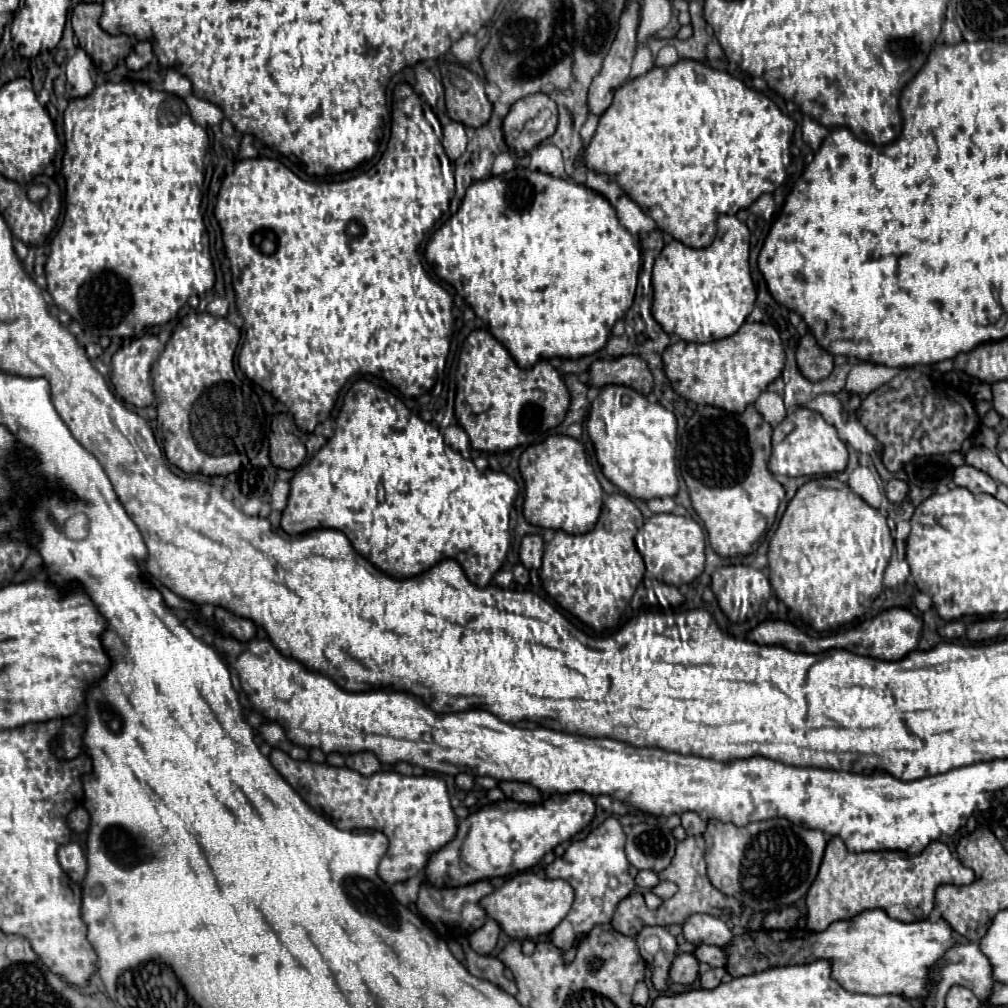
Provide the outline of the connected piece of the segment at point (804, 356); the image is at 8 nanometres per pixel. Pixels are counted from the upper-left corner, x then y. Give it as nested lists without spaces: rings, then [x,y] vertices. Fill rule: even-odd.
[[[809,332],[801,338],[795,356],[801,374],[811,382],[819,382],[827,378],[833,370],[833,356],[827,350],[819,348]]]

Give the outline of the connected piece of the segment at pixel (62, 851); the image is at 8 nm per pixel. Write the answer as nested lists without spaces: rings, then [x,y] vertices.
[[[69,842],[69,844],[59,846],[57,856],[59,856],[61,868],[69,874],[69,878],[71,878],[73,882],[81,882],[81,880],[85,878],[87,860],[85,860],[85,854],[83,854],[83,850],[81,850],[79,844]]]

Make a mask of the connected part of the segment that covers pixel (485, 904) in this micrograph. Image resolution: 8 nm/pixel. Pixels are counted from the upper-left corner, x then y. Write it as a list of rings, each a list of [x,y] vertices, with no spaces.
[[[521,872],[507,879],[507,882],[485,896],[479,906],[489,918],[493,918],[501,932],[511,938],[525,940],[549,934],[571,910],[573,888],[565,880],[547,880],[532,872]]]

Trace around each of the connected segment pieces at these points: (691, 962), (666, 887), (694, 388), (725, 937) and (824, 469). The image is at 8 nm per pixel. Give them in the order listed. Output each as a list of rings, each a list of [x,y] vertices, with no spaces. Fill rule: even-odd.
[[[677,954],[675,956],[675,960],[671,964],[671,970],[669,970],[669,978],[673,982],[693,984],[697,974],[699,974],[699,962],[695,960],[693,954]]]
[[[659,882],[655,888],[651,888],[651,892],[657,894],[661,900],[671,898],[675,894],[675,890],[677,890],[677,886],[673,882]]]
[[[745,322],[733,336],[709,342],[691,344],[677,340],[663,352],[663,370],[673,390],[693,402],[705,402],[727,412],[743,412],[759,394],[781,376],[785,352],[781,338],[771,324]]]
[[[691,914],[683,922],[683,936],[691,944],[709,944],[709,946],[725,946],[731,942],[733,932],[729,926],[709,914]]]
[[[799,408],[783,418],[773,430],[773,454],[769,470],[785,476],[813,476],[813,474],[837,474],[847,466],[847,446],[837,436],[837,430],[823,420],[821,414]]]

